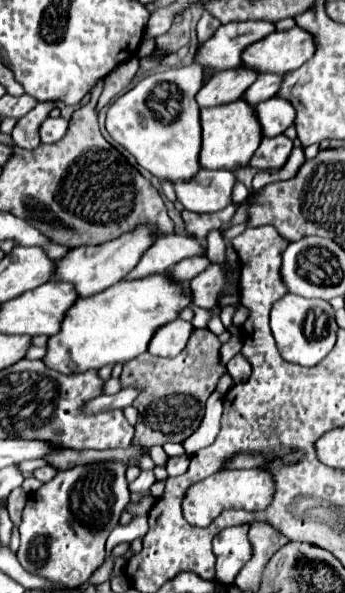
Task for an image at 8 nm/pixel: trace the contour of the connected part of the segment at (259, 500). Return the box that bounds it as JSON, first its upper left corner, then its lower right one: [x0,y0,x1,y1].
[183,468,275,526]

